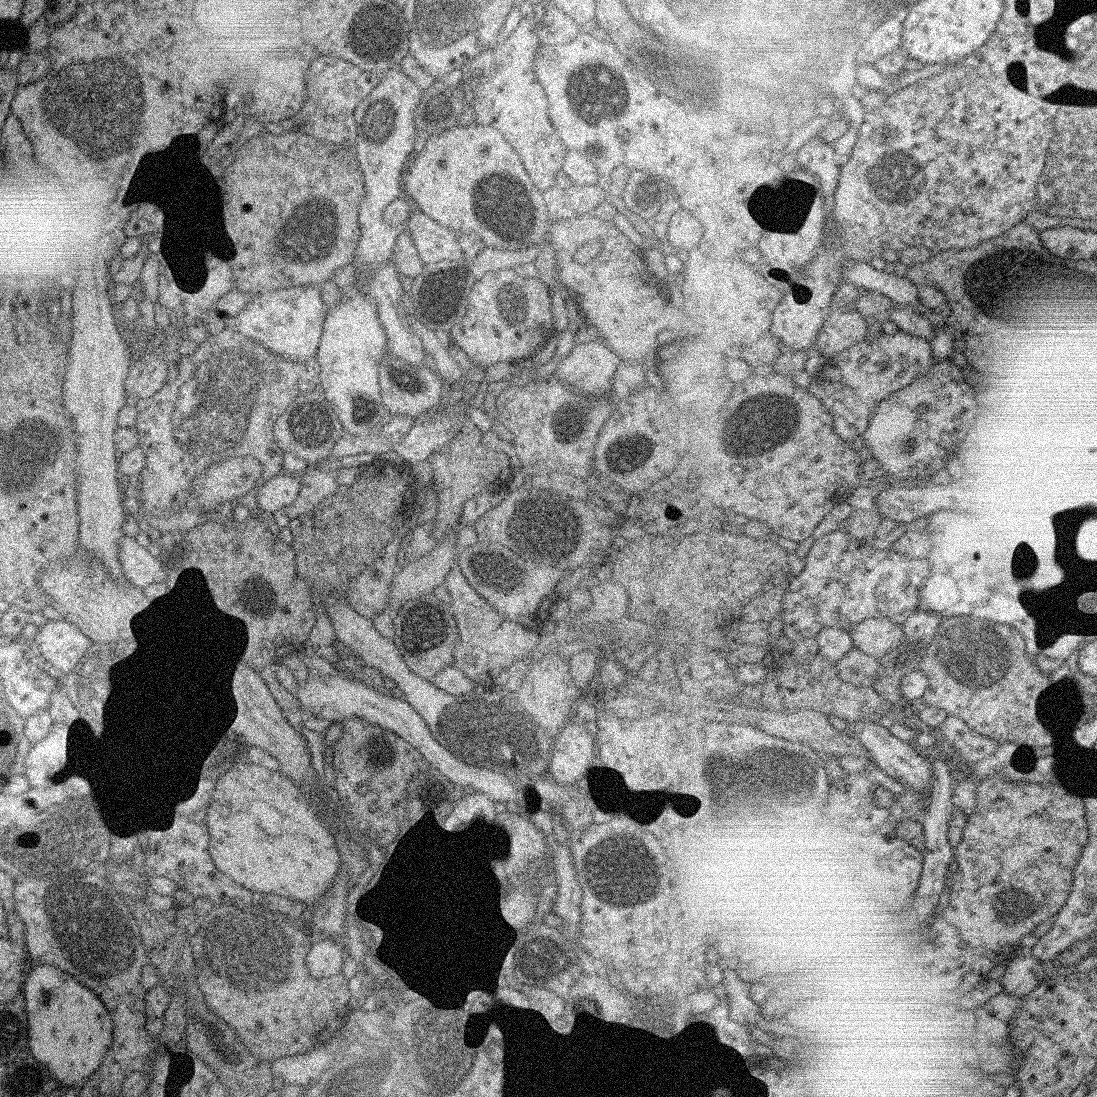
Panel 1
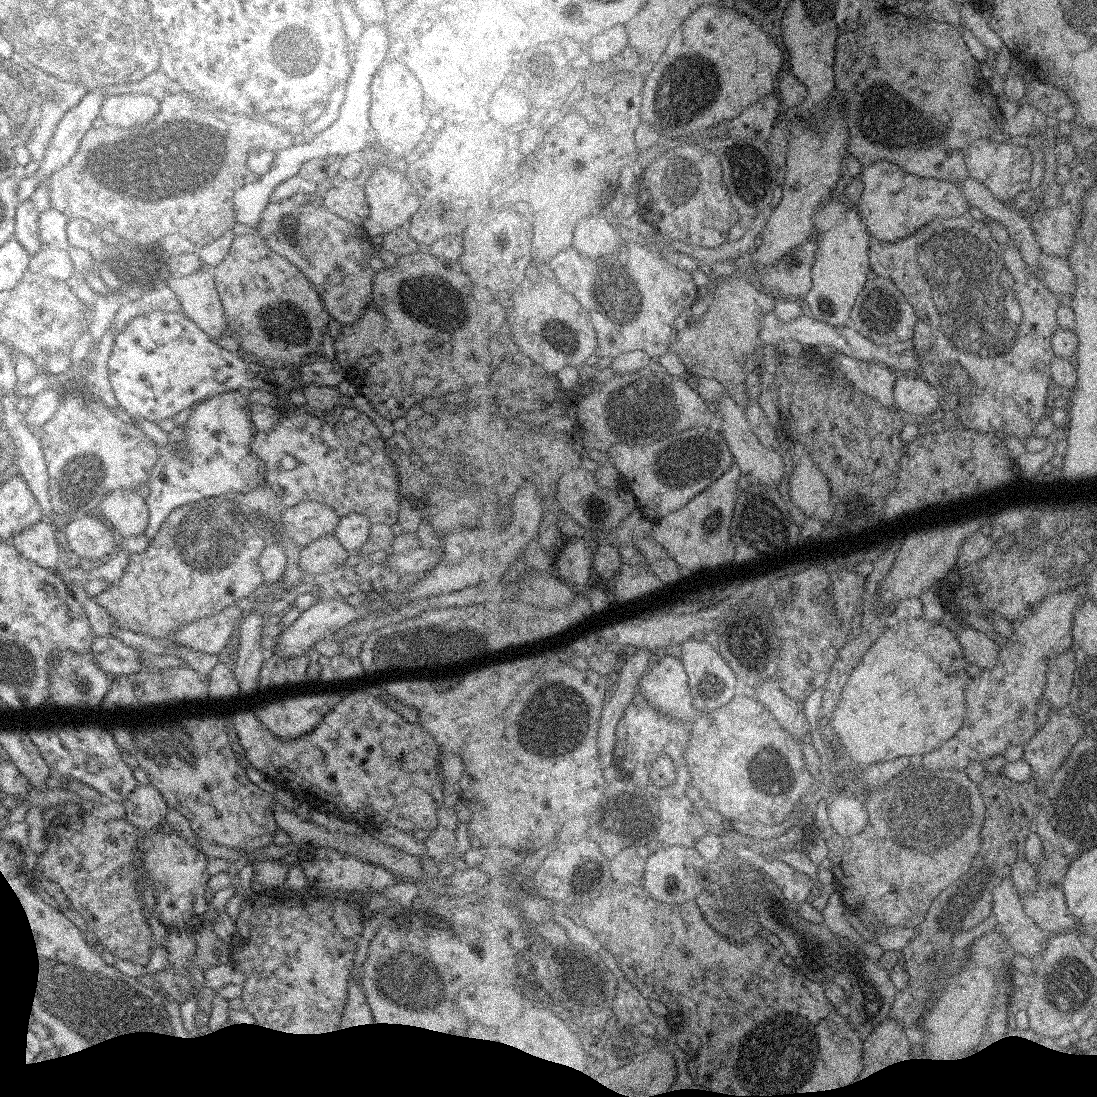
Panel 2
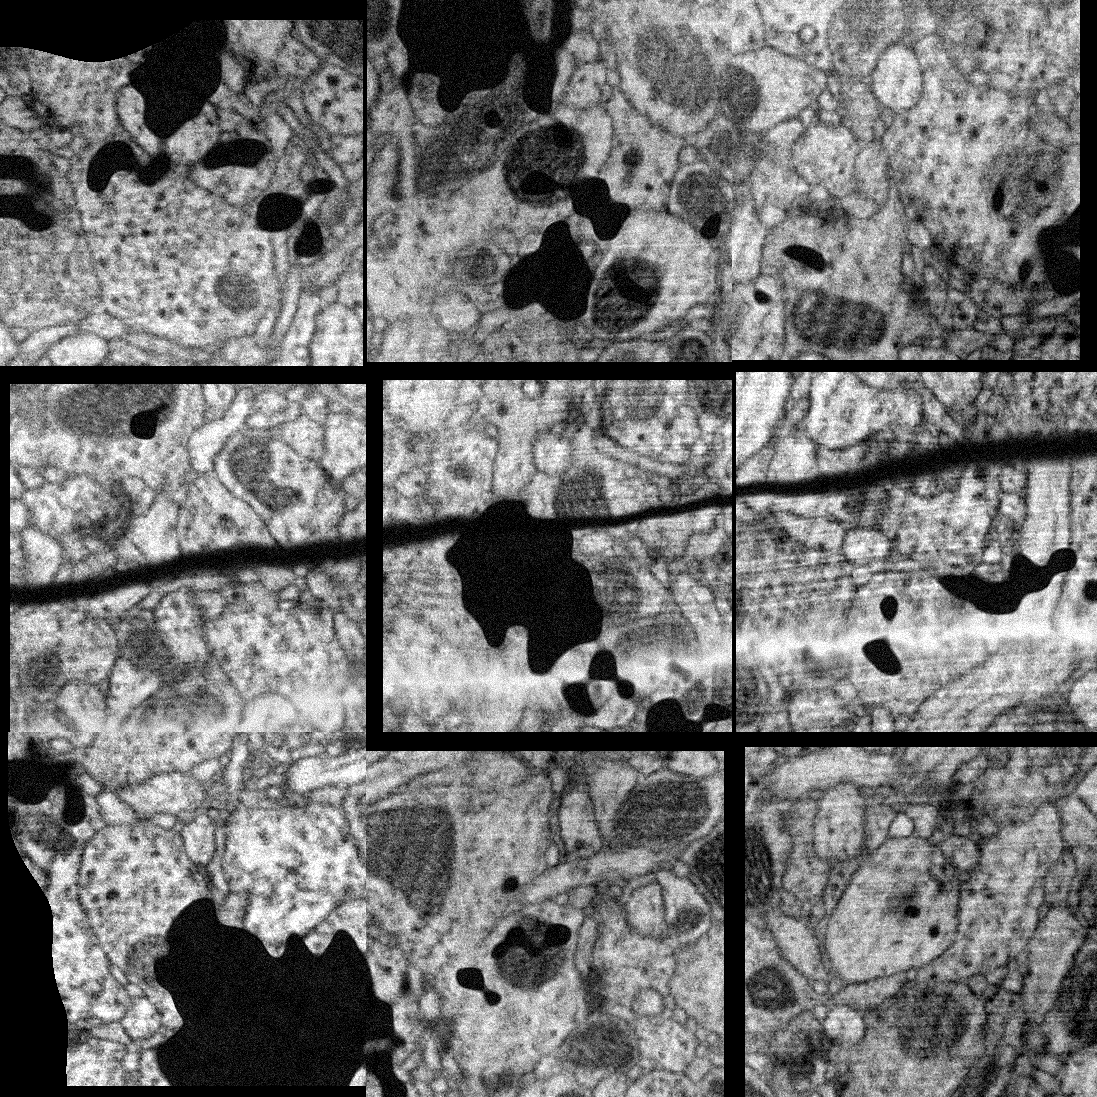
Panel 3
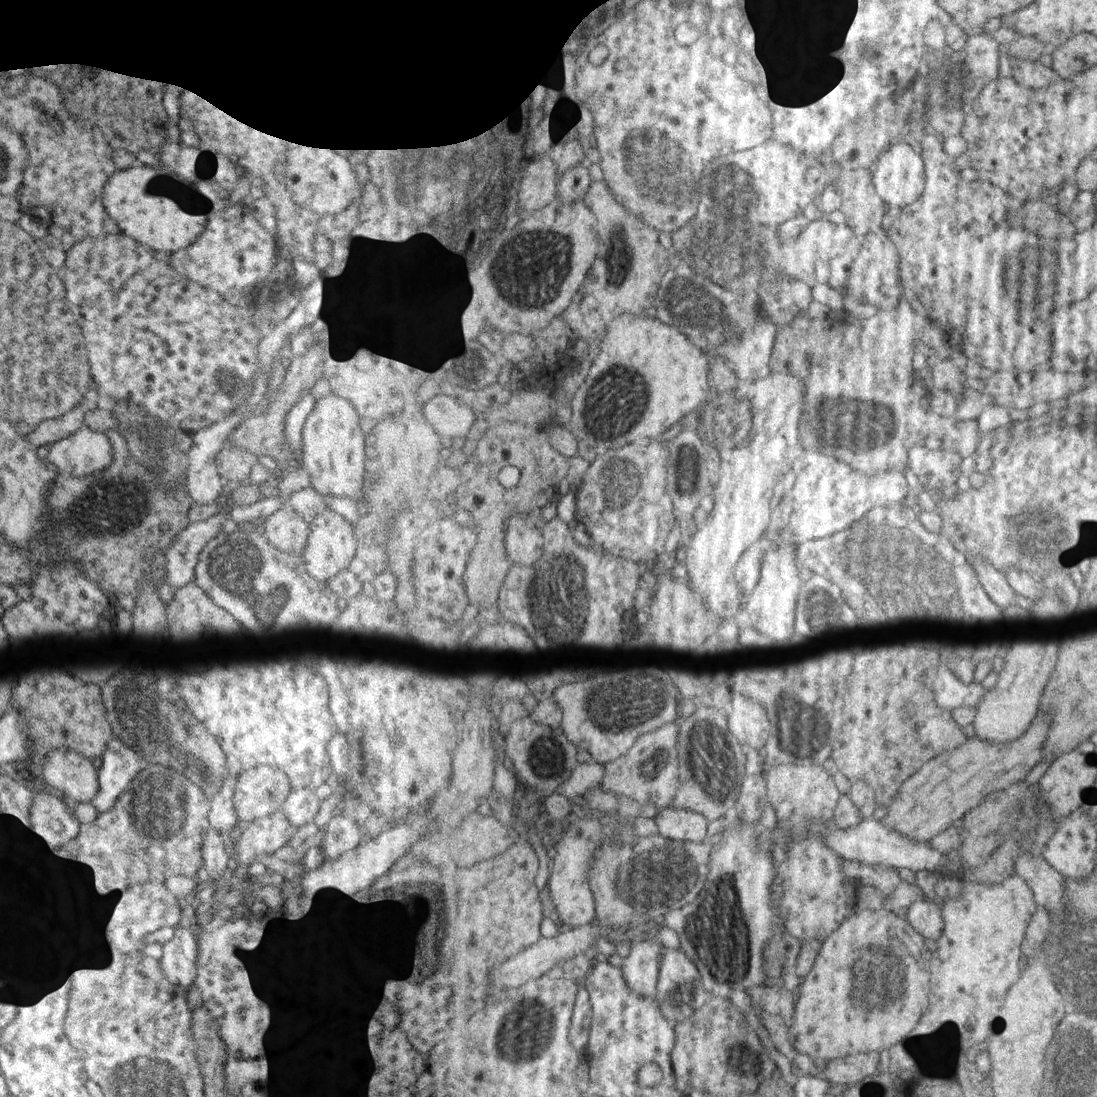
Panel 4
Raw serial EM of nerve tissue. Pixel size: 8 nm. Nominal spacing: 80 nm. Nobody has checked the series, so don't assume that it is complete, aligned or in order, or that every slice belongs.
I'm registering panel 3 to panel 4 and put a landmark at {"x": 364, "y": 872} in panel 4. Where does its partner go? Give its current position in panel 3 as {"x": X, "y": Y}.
{"x": 371, "y": 790}

